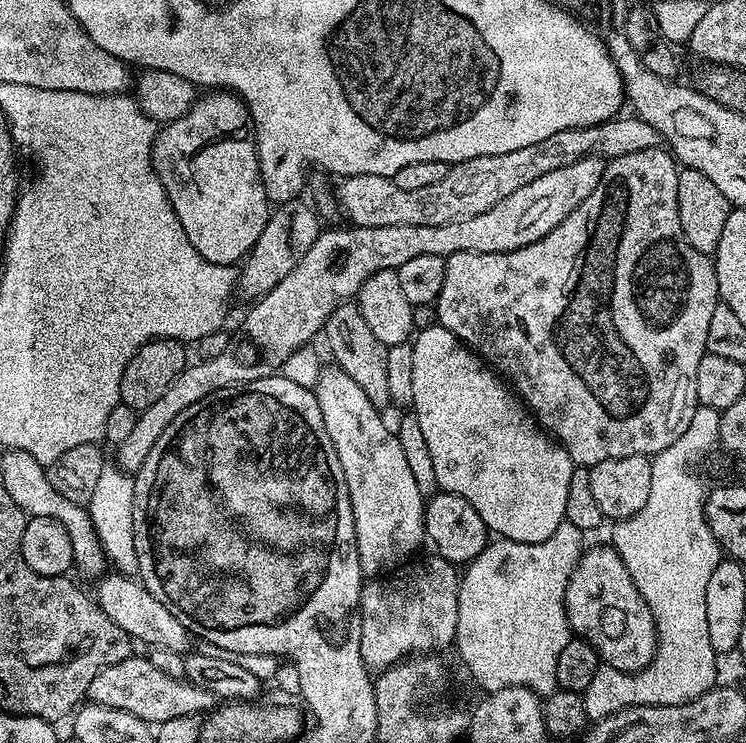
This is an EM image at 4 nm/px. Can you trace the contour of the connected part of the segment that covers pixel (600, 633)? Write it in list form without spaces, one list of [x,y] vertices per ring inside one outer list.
[[[611,543],[596,544],[585,547],[580,561],[574,566],[574,574],[570,574],[570,582],[566,586],[564,599],[568,627],[579,639],[589,640],[607,667],[623,672],[641,672],[656,653],[656,623],[650,606],[646,606],[646,598],[638,594],[638,586],[634,586],[634,578],[630,578],[630,570],[626,570],[626,562],[612,547]]]

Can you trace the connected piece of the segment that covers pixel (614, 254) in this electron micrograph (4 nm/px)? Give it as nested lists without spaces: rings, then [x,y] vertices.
[[[664,146],[651,148],[650,150],[638,150],[638,154],[626,154],[622,158],[608,160],[604,165],[604,173],[598,182],[598,186],[594,186],[594,194],[590,194],[590,198],[586,198],[586,202],[582,202],[582,206],[578,206],[578,210],[574,210],[574,214],[570,214],[570,218],[566,218],[566,222],[558,222],[558,226],[554,226],[554,230],[550,230],[550,234],[546,234],[546,238],[538,238],[538,242],[534,242],[530,246],[522,246],[513,252],[503,252],[502,254],[459,252],[458,254],[450,254],[445,259],[446,278],[442,278],[442,290],[438,294],[435,303],[436,323],[441,324],[446,330],[450,330],[450,334],[457,336],[477,356],[487,361],[505,381],[510,382],[511,387],[522,397],[523,403],[526,405],[528,411],[535,416],[537,424],[545,432],[555,437],[562,447],[567,450],[573,465],[591,466],[598,462],[606,462],[606,458],[630,458],[631,456],[654,457],[662,450],[666,450],[666,446],[674,446],[680,442],[682,434],[686,434],[686,426],[690,426],[690,418],[694,418],[694,410],[698,407],[696,403],[698,362],[702,362],[702,358],[708,350],[706,346],[706,333],[708,333],[710,327],[710,317],[714,315],[714,306],[720,300],[720,291],[718,290],[718,278],[716,277],[716,266],[713,257],[709,253],[694,250],[694,246],[690,246],[690,242],[686,242],[686,234],[682,234],[682,222],[678,218],[679,173],[680,168],[678,167],[676,157]]]

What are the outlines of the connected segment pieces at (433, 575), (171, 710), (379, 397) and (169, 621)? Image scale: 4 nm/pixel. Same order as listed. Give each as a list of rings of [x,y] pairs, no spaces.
[[[429,556],[406,572],[365,583],[360,593],[360,645],[364,665],[371,671],[384,671],[413,655],[440,652],[455,641],[460,574],[448,560]]]
[[[134,654],[106,670],[98,670],[88,687],[87,699],[94,704],[110,706],[114,710],[126,710],[149,722],[169,720],[175,716],[204,714],[213,707],[214,697],[198,686],[183,679],[170,677],[148,661],[147,655]]]
[[[345,302],[337,306],[330,318],[326,318],[322,329],[322,340],[328,343],[332,351],[335,367],[340,368],[358,384],[359,389],[366,394],[373,406],[381,410],[390,404],[390,390],[386,390],[386,354],[388,349],[366,326],[360,309],[355,303]]]
[[[105,574],[95,584],[96,603],[106,618],[110,618],[110,622],[118,622],[118,626],[122,626],[122,630],[126,630],[133,641],[140,643],[141,640],[144,646],[165,647],[181,654],[189,651],[189,632],[184,629],[182,622],[178,622],[178,618],[174,618],[174,614],[170,614],[170,610],[166,610],[166,606],[162,606],[162,602],[158,602],[158,598],[154,598],[154,594],[150,594],[150,590],[144,588],[139,579],[128,574]]]

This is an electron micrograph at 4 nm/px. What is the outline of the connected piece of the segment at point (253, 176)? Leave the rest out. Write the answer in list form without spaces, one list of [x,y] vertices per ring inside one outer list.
[[[223,90],[201,95],[192,103],[192,108],[182,114],[182,118],[163,125],[157,131],[152,144],[152,165],[166,190],[174,214],[178,214],[182,230],[186,230],[186,238],[190,238],[190,246],[194,246],[206,262],[239,265],[252,251],[254,242],[258,242],[258,234],[262,234],[270,215],[270,201],[260,173],[248,105],[239,96]]]

